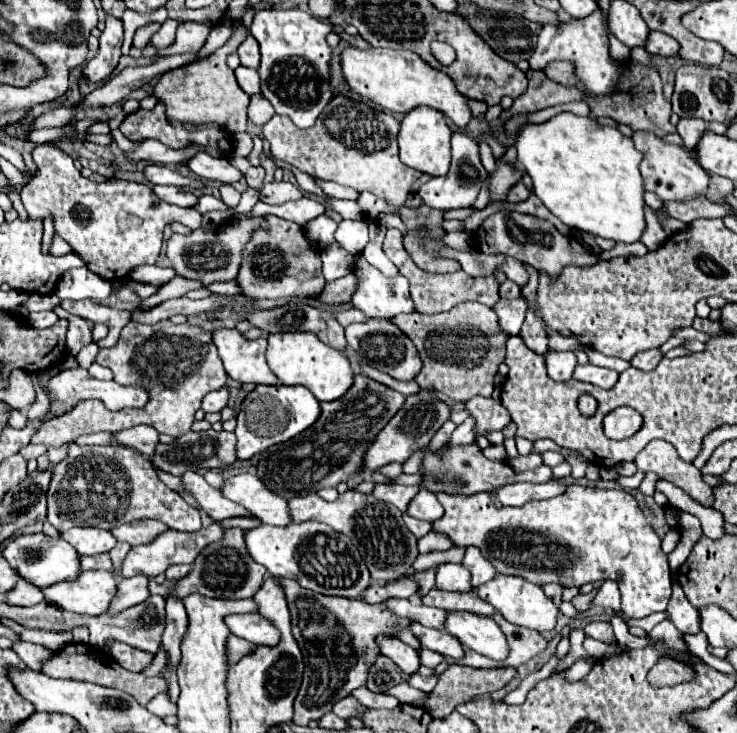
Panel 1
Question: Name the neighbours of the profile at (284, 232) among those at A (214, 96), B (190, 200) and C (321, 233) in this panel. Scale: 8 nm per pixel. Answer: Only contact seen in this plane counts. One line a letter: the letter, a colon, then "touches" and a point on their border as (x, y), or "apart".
A: apart
B: apart
C: touches (309, 240)

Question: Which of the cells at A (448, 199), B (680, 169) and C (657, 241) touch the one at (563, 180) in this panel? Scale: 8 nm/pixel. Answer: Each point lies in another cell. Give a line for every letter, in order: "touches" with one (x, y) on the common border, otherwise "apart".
A: apart
B: touches (640, 162)
C: touches (645, 223)

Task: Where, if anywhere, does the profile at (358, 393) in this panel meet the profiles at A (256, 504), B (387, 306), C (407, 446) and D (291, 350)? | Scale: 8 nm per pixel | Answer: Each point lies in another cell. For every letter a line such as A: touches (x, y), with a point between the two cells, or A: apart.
A: touches (270, 489)
B: apart
C: touches (378, 433)
D: touches (343, 395)

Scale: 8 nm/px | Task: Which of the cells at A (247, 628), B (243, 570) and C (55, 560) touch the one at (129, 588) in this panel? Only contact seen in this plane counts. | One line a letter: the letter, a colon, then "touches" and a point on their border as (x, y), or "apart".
A: apart
B: touches (148, 586)
C: apart

